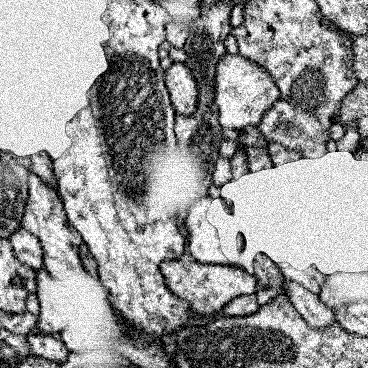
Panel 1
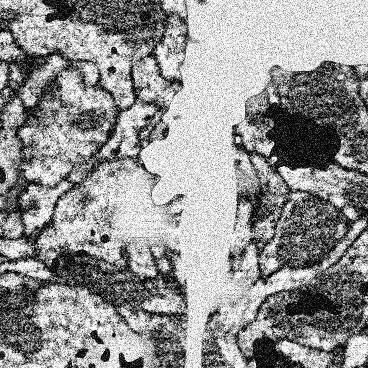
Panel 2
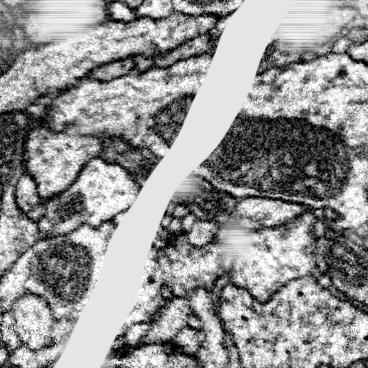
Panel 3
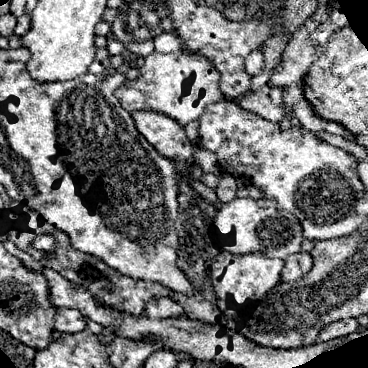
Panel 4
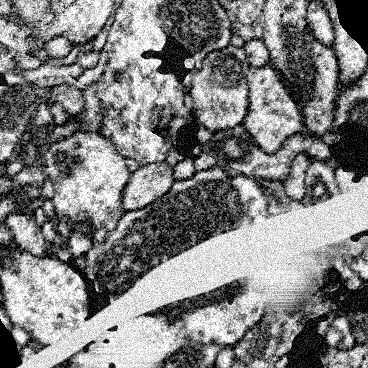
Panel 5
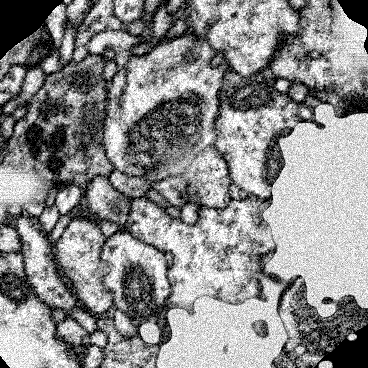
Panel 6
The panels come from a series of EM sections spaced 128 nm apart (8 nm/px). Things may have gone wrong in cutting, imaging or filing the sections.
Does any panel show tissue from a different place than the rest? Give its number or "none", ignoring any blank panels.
2

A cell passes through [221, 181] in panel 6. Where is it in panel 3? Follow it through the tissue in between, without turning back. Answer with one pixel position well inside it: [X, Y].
[256, 212]

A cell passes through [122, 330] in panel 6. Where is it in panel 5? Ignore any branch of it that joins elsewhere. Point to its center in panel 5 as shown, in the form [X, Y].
[258, 54]

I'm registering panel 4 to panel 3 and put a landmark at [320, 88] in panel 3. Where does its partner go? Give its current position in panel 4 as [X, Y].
[25, 167]

